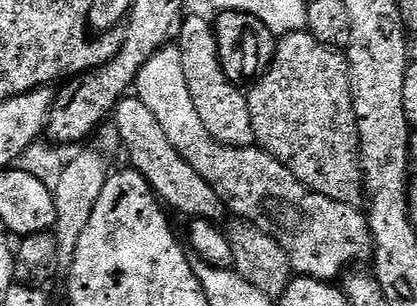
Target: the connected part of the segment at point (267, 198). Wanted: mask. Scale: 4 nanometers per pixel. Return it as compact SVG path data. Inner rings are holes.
M180 47L160 48L151 58L151 62L147 62L143 70L139 70L135 96L143 102L143 106L147 106L147 110L151 110L151 114L155 114L159 126L163 126L167 138L171 141L171 146L175 146L175 150L179 150L179 154L183 154L183 158L187 158L187 162L195 166L198 174L203 174L203 178L211 182L215 194L219 194L226 209L234 217L246 220L264 234L269 234L286 251L292 271L297 276L310 276L316 280L333 282L346 271L347 266L356 265L353 264L356 260L370 259L373 251L373 235L369 232L366 213L360 207L335 202L331 198L323 198L321 194L315 194L306 184L300 184L295 174L287 170L287 166L283 166L262 148L256 146L232 148L226 144L220 144L218 140L211 138L211 134L207 134L207 126L203 126L203 118L199 118L199 110L195 110L189 83L183 74Z

